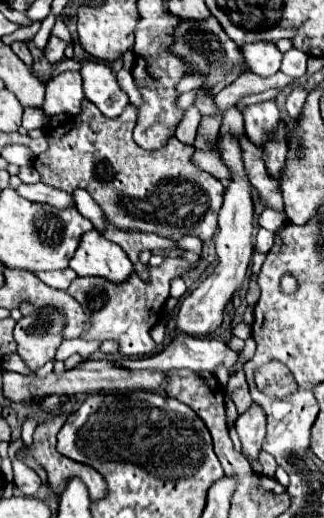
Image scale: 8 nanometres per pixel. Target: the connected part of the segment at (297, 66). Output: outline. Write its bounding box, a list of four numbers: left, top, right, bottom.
[282,49,308,79]

